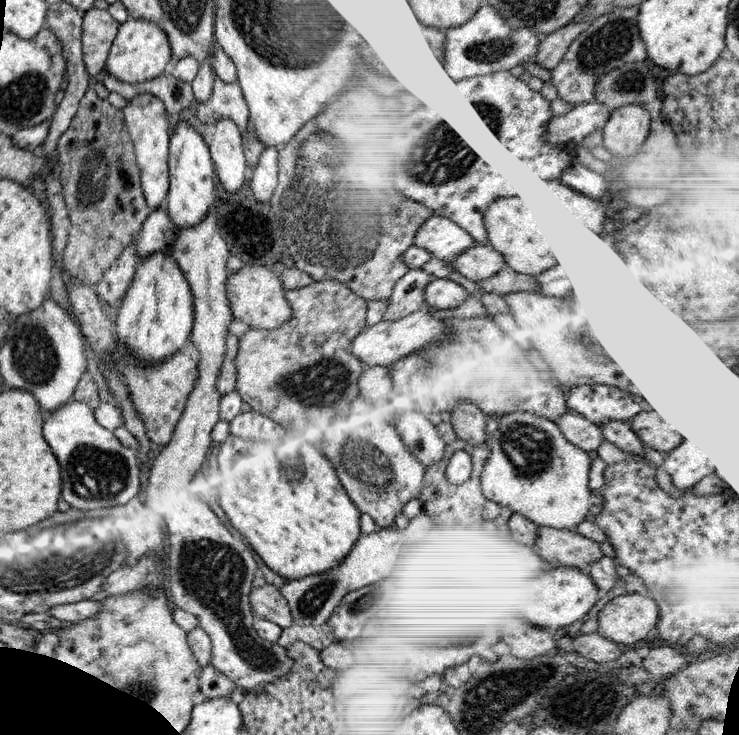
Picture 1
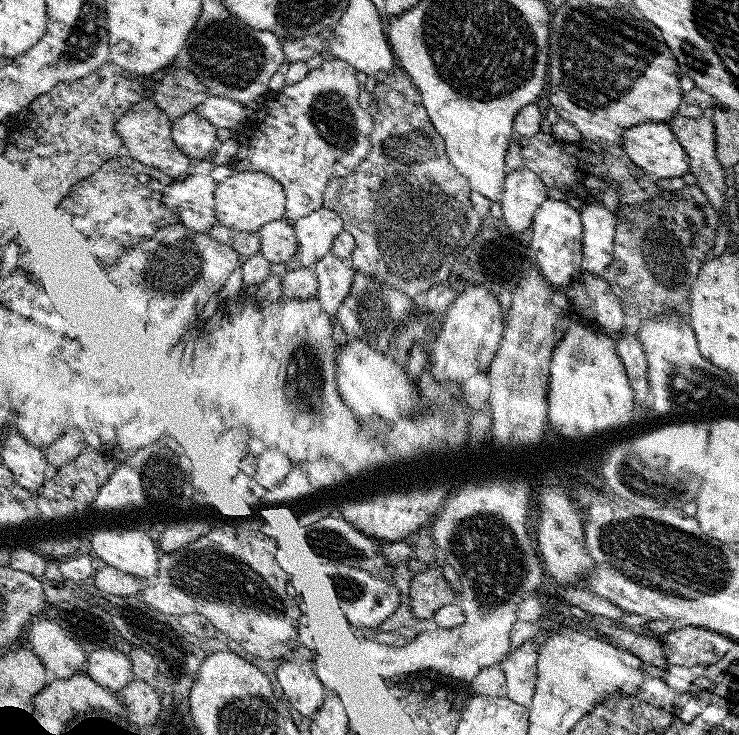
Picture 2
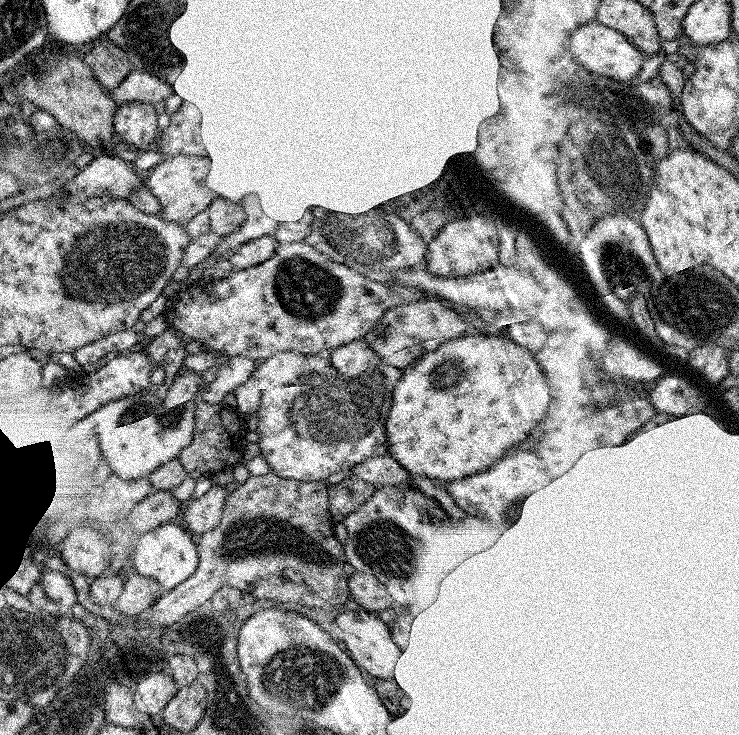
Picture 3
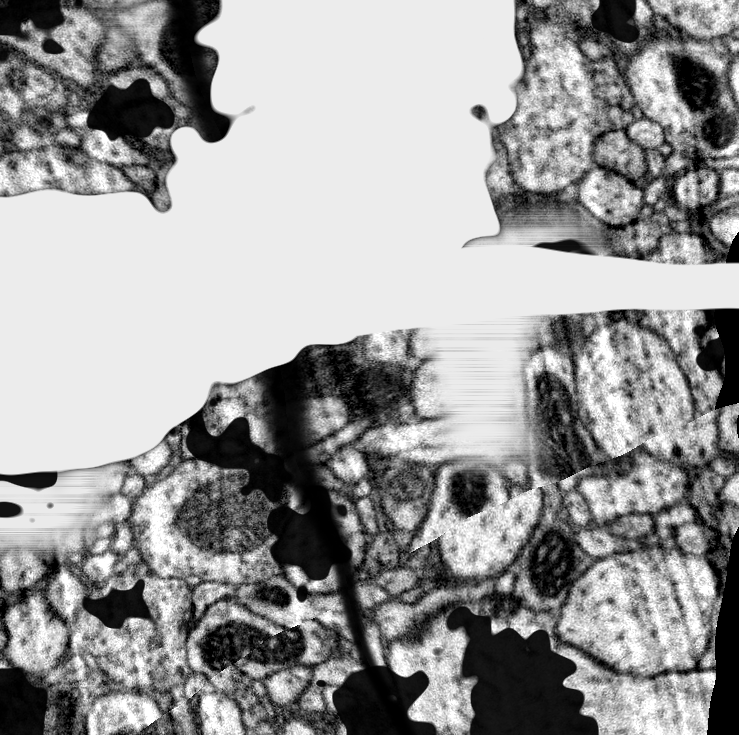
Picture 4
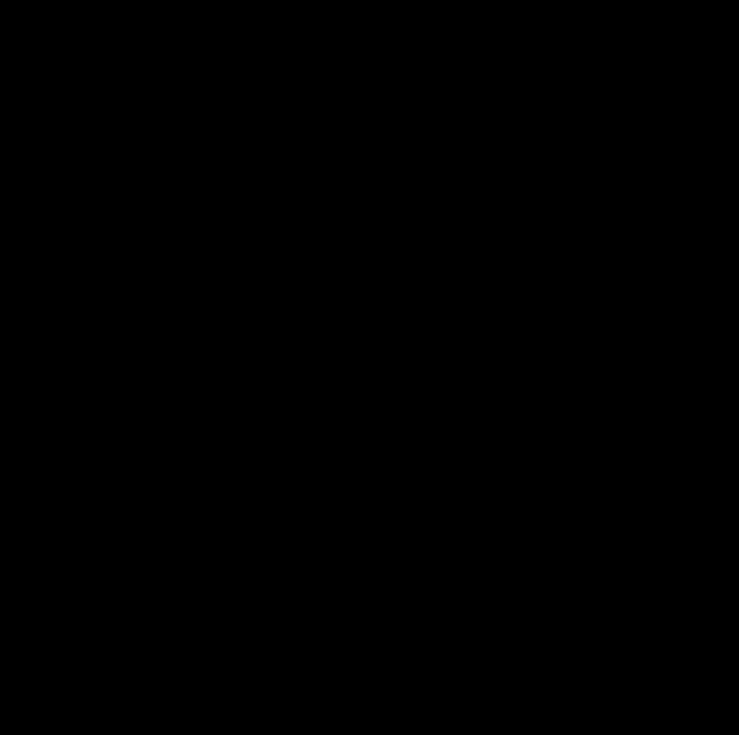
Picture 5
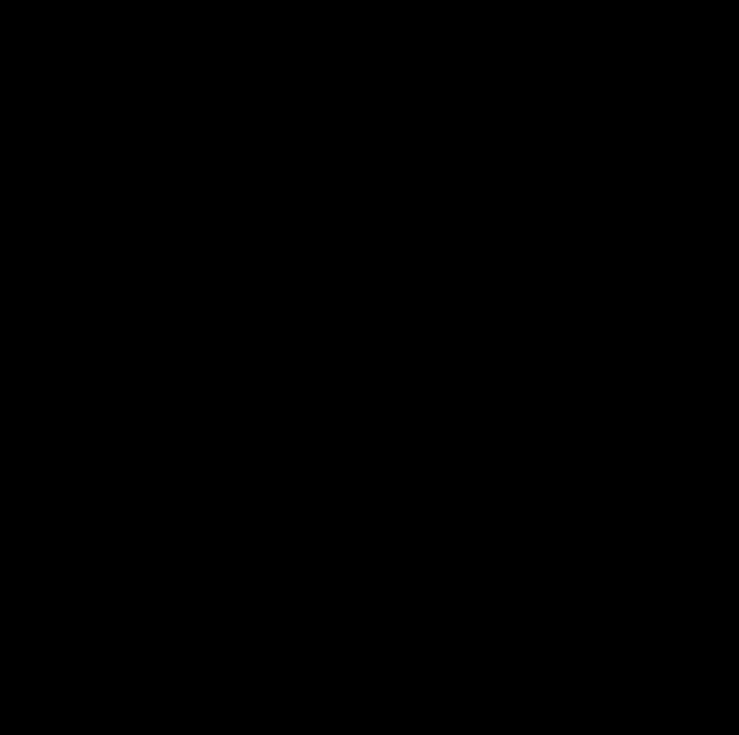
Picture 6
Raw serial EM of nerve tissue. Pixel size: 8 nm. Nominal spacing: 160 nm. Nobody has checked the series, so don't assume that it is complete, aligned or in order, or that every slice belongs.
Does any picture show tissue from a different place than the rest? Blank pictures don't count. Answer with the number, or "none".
none

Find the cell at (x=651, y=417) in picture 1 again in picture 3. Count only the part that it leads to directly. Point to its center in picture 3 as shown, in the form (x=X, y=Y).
(x=18, y=376)

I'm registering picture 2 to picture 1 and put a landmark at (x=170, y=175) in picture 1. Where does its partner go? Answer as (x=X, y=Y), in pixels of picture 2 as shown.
(x=588, y=224)

